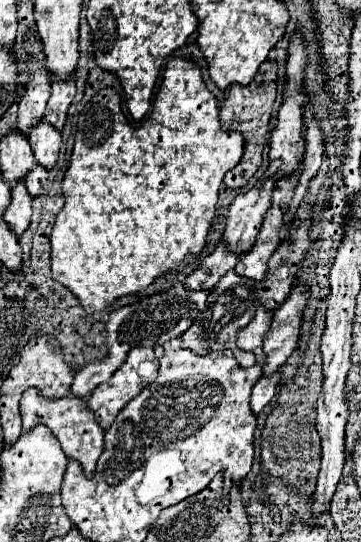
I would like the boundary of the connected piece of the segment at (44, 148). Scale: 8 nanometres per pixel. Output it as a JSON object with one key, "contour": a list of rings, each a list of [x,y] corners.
{"contour":[[[42,120],[42,122],[38,122],[38,126],[34,126],[34,130],[30,130],[28,140],[30,140],[36,162],[46,168],[52,168],[58,160],[60,132]]]}

